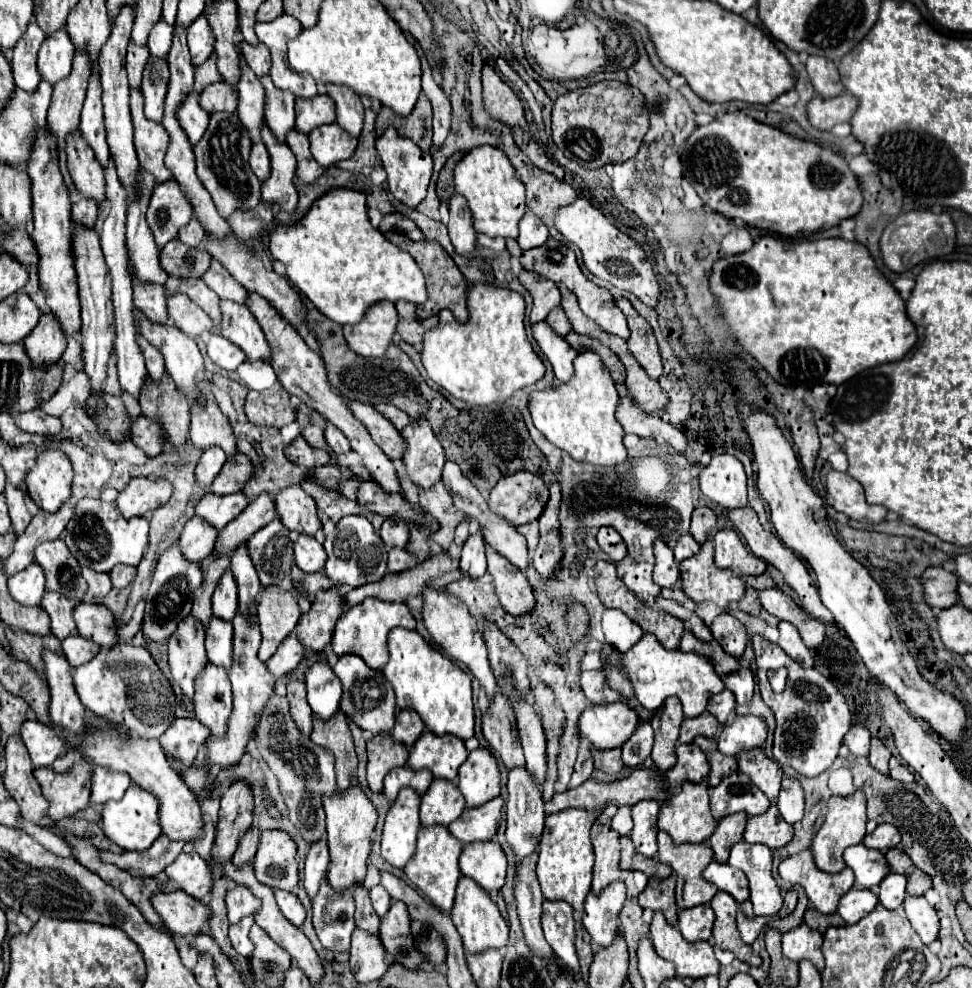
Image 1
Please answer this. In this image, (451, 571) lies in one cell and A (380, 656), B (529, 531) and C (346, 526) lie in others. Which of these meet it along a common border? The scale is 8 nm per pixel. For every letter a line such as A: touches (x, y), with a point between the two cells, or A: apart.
A: touches (376, 598)
B: apart
C: touches (371, 582)

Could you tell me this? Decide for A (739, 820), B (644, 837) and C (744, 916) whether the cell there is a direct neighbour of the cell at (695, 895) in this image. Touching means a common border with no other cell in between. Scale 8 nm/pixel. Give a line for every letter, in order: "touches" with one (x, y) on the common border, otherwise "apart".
A: touches (711, 849)
B: touches (657, 843)
C: apart

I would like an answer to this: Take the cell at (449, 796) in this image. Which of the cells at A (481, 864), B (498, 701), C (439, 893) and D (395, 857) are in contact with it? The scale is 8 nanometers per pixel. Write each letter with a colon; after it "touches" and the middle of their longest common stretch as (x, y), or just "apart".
A: apart
B: apart
C: touches (435, 825)
D: touches (419, 811)

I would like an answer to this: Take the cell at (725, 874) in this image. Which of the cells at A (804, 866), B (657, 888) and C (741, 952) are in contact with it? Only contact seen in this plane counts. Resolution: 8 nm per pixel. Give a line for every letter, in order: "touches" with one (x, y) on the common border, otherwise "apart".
A: apart
B: apart
C: touches (729, 894)

